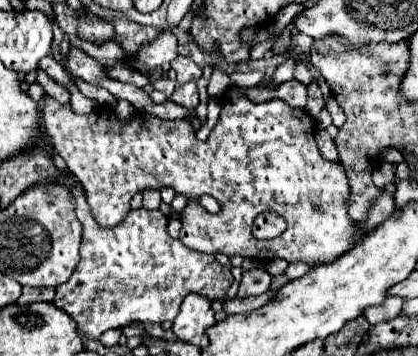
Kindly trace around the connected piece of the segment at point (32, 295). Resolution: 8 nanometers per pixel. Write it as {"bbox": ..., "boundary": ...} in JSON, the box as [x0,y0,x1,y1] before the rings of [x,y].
{"bbox":[16,288,54,304],"boundary":[[[22,288],[22,296],[16,304],[32,304],[32,302],[52,302],[54,288]]]}

